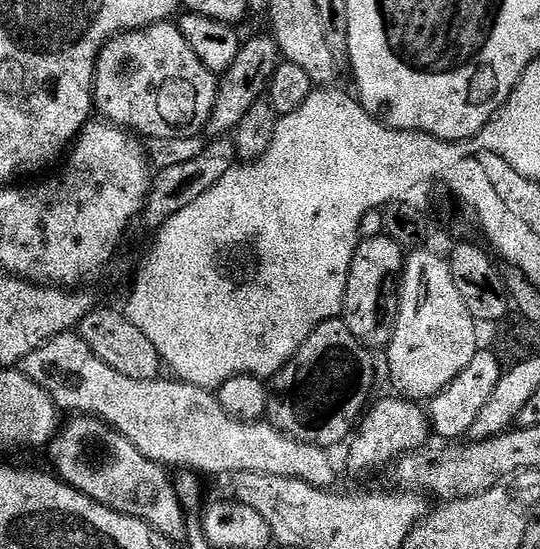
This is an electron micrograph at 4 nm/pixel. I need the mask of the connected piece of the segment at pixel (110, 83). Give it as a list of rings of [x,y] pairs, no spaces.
[[[157,22],[149,24],[143,30],[123,30],[116,33],[107,44],[100,50],[100,57],[96,59],[96,75],[94,77],[94,104],[98,109],[99,115],[103,119],[118,124],[122,128],[129,130],[137,130],[146,132],[149,137],[169,137],[177,134],[188,134],[193,131],[192,123],[197,120],[200,126],[207,125],[208,119],[212,117],[212,107],[216,101],[216,90],[218,87],[218,80],[213,73],[209,72],[208,67],[201,66],[196,70],[196,64],[200,59],[198,54],[194,54],[194,50],[188,45],[186,37],[180,32],[179,27],[172,22]]]

